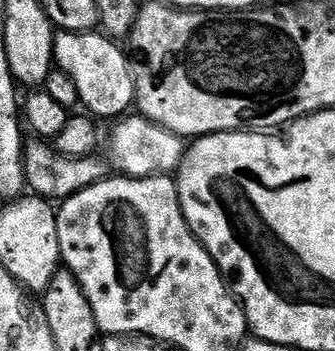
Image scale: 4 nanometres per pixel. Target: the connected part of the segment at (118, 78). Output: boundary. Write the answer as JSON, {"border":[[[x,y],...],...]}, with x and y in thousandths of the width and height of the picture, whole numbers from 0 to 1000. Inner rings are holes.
{"border":[[[296,85],[179,88],[161,105],[161,179],[173,202],[218,222],[218,234],[230,239],[239,299],[275,333],[355,336],[394,316],[403,291],[403,208],[394,179],[379,177],[376,160],[352,131],[358,128],[331,103]]]}

